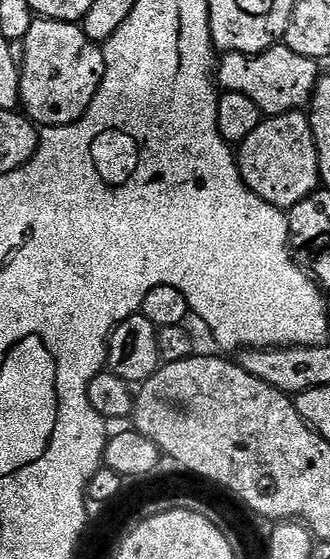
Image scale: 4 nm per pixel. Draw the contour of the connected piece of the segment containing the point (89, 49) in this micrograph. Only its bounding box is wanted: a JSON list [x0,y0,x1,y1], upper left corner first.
[20,18,108,128]

